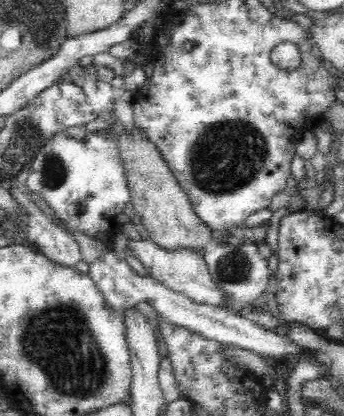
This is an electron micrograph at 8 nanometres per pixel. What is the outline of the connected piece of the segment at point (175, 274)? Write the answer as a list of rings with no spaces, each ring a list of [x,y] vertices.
[[[138,237],[129,239],[128,248],[130,248],[130,255],[135,256],[143,264],[147,269],[148,276],[153,280],[164,284],[171,290],[187,295],[193,302],[226,308],[226,296],[224,296],[222,290],[217,288],[215,281],[211,278],[203,252],[185,250],[184,248],[167,252],[164,248],[157,246],[151,239]]]

